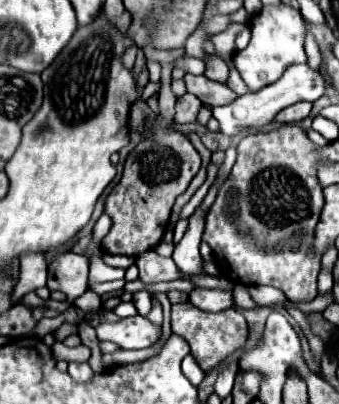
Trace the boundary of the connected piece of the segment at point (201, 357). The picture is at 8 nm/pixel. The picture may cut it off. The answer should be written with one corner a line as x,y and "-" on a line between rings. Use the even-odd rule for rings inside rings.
189,301
173,305
173,309
171,309
171,329
173,329
173,333
181,335
189,343
193,359
197,361
197,365
205,373
209,369
217,367
221,361
225,361
235,349
243,347
245,341
247,341
247,321
233,307
225,309
225,311
219,311
219,313
207,313
207,311
197,309

